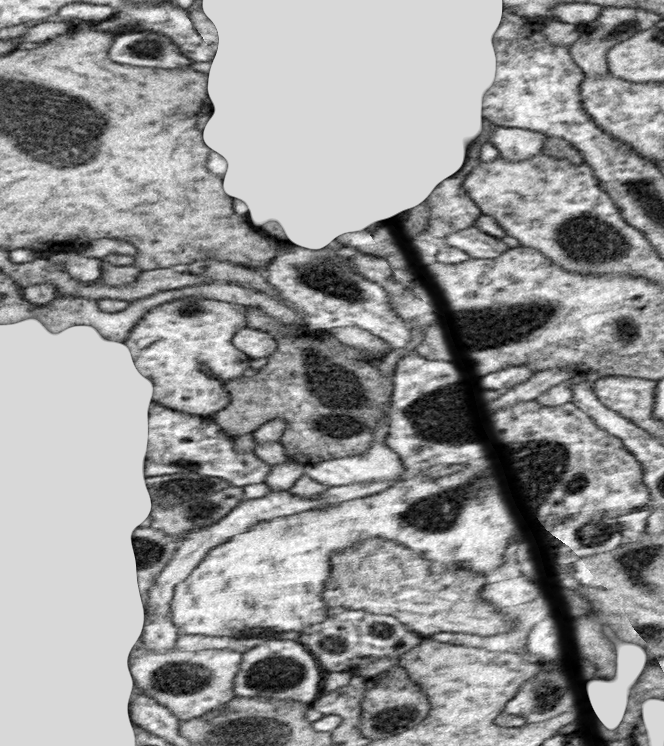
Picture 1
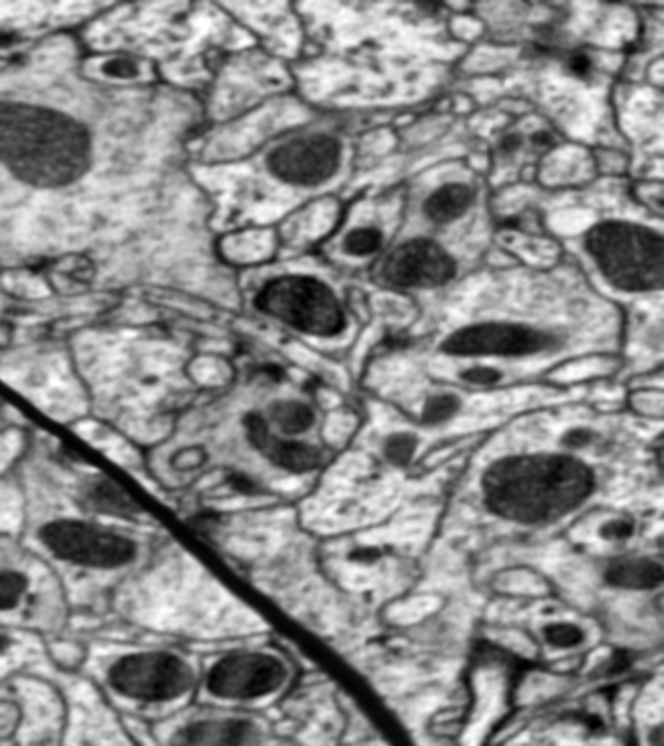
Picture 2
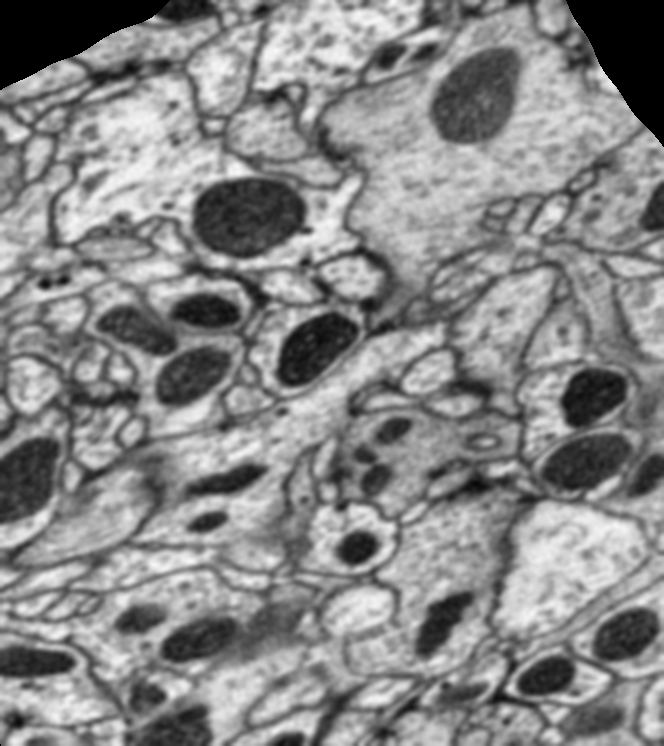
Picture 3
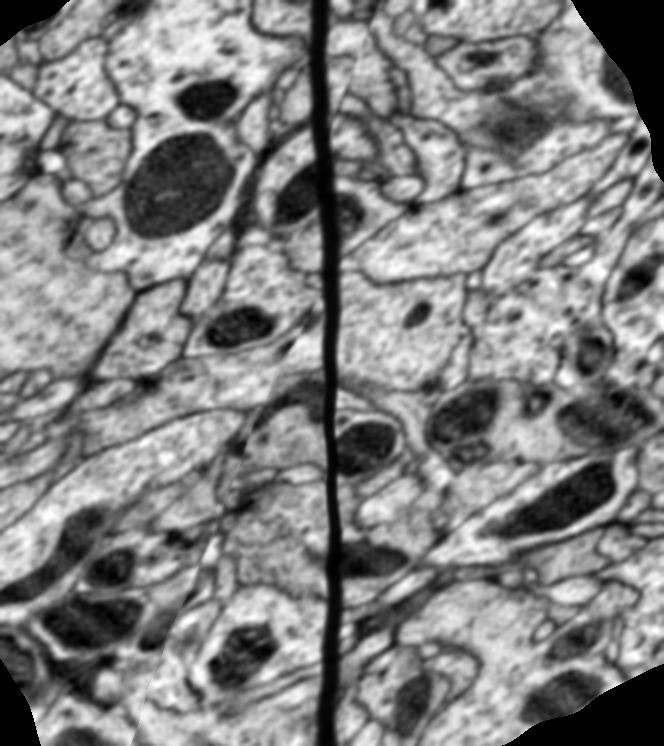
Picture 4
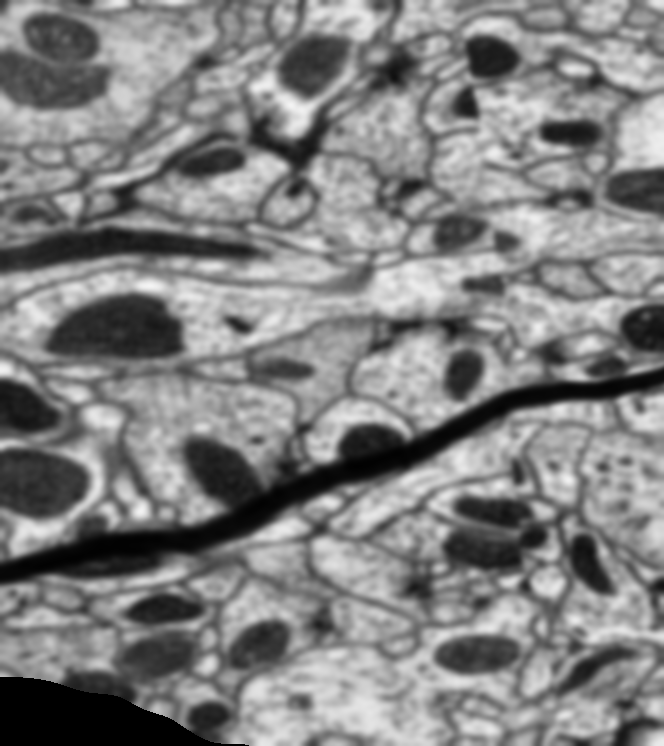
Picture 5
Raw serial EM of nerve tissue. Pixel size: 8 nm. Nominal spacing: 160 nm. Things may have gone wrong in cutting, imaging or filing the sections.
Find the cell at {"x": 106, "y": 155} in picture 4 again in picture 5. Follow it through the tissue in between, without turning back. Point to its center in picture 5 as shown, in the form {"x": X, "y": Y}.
{"x": 255, "y": 17}

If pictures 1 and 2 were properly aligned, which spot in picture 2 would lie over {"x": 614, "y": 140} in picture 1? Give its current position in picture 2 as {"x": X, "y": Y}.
{"x": 649, "y": 157}

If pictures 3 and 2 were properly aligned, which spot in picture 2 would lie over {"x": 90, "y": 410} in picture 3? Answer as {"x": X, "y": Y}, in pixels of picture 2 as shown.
{"x": 544, "y": 223}

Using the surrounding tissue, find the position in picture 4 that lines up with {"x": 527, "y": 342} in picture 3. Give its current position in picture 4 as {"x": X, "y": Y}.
{"x": 107, "y": 488}

